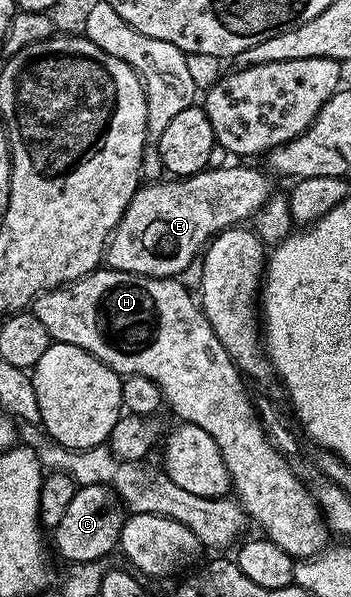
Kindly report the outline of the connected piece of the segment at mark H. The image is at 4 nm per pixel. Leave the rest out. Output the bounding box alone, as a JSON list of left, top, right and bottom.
[33,269,329,560]

